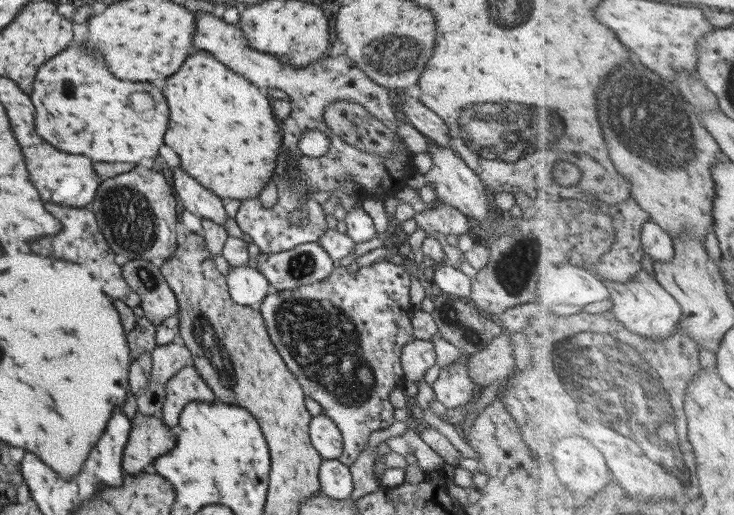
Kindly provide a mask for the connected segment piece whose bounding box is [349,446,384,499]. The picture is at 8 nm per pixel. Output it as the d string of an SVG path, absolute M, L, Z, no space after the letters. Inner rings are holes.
M365 446L365 449L360 453L356 462L349 467L353 480L351 499L359 499L369 492L384 489L382 485L377 483L374 475L374 468L377 461L377 446L374 449L368 449Z

